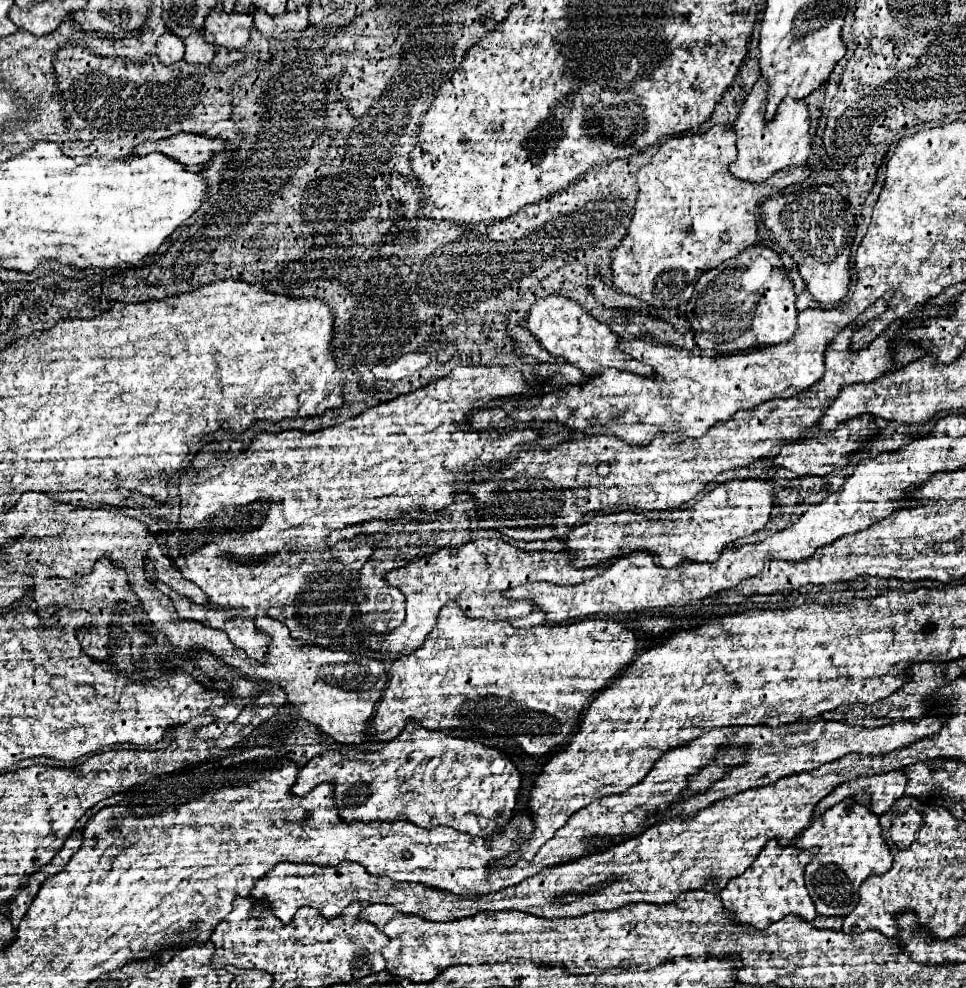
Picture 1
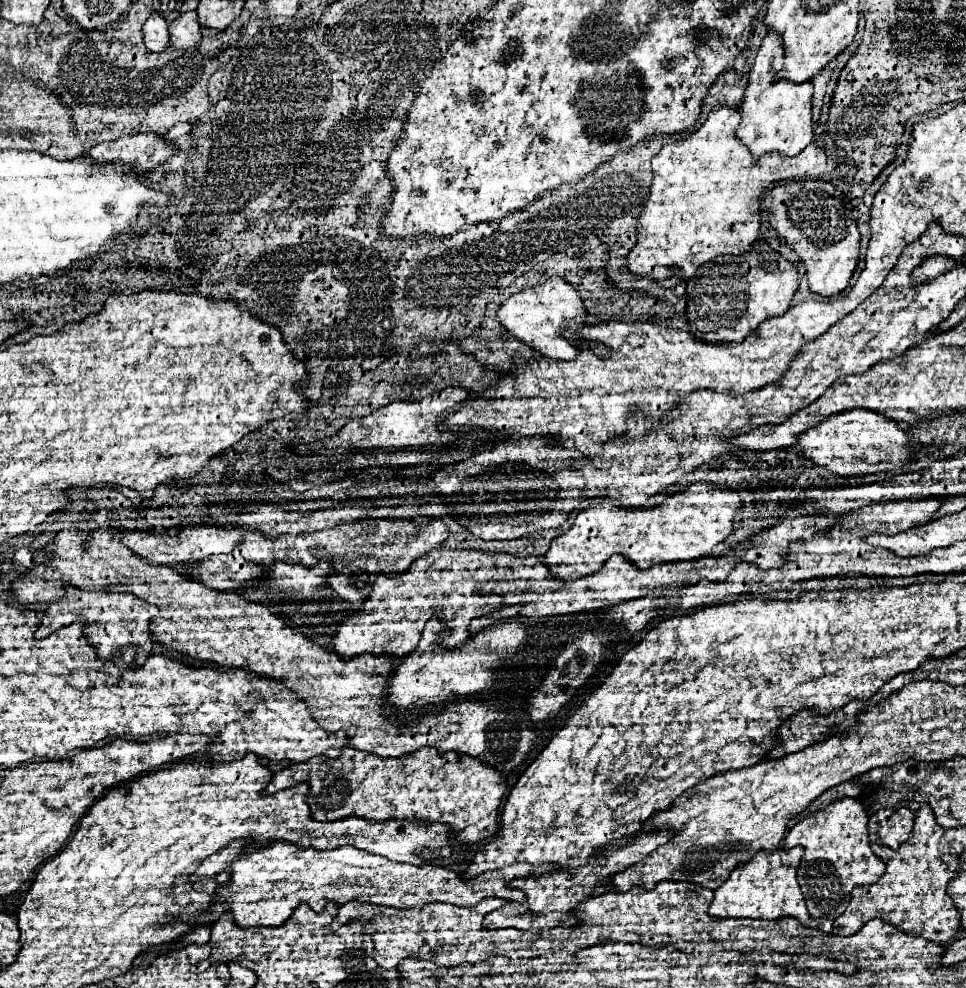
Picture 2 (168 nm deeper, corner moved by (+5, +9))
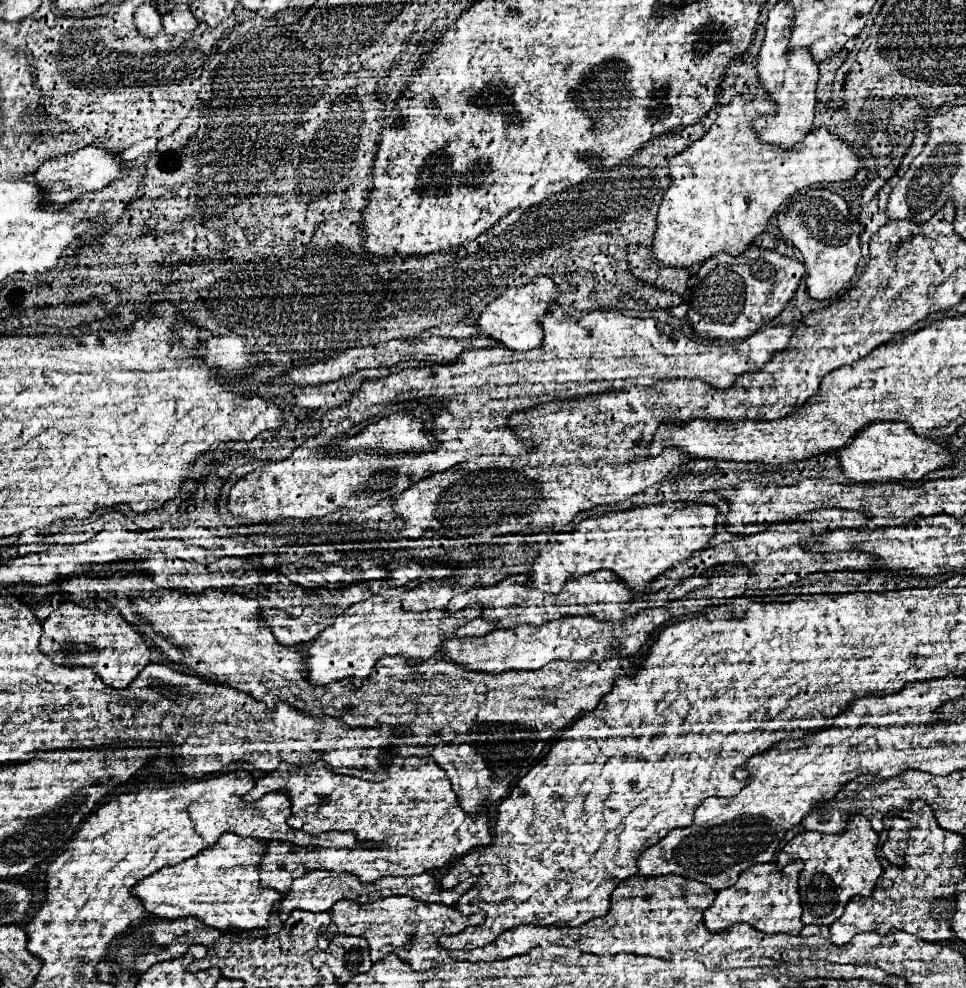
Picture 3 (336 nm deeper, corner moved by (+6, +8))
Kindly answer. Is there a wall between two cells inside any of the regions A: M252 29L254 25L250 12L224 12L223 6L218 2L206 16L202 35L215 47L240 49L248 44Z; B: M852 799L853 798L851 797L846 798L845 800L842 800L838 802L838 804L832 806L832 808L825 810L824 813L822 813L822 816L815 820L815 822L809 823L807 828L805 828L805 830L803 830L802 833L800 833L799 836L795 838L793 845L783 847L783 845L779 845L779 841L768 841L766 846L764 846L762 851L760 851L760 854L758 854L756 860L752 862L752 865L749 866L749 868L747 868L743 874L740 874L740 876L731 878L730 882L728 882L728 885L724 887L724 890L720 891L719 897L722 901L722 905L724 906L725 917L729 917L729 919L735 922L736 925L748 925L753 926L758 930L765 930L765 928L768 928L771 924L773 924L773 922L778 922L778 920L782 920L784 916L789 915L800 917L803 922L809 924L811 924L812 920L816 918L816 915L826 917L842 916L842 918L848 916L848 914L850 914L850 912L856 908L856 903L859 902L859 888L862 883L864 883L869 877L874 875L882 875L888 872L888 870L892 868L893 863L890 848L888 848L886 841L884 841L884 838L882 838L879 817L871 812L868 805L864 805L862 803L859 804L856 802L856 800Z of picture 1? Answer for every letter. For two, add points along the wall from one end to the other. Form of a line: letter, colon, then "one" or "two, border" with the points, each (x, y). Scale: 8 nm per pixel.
A: one
B: two, border (792, 845), (801, 849), (816, 850), (804, 867), (803, 877), (807, 894), (817, 914)

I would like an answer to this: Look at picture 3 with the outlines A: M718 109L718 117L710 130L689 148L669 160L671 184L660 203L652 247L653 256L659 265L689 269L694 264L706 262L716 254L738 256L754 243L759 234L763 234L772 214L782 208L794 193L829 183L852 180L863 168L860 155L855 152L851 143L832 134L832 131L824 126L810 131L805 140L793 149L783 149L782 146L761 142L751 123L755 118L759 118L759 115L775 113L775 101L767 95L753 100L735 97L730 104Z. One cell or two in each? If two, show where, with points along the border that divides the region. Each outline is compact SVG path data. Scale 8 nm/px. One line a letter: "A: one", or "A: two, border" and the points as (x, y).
A: one

